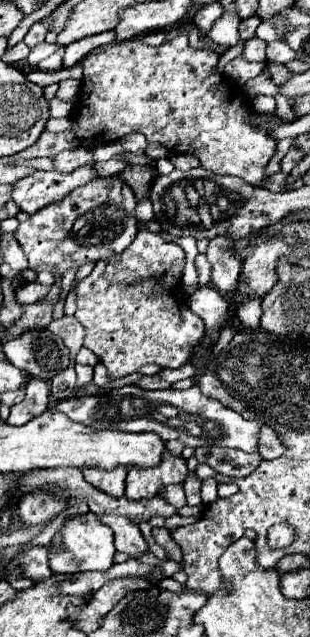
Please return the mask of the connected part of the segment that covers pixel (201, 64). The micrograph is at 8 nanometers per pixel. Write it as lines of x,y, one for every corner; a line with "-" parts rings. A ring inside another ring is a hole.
180,35
168,43
158,47
146,45
138,39
130,41
116,41
102,49
92,51
84,57
84,79
78,93
78,109
74,111
74,127
64,133
42,133
38,143
22,151
18,157
34,159
34,157
52,157
58,155
62,149
74,147
98,147
110,141
118,141
128,133
142,133
148,143
160,143
168,151
176,153
190,153
200,159
202,167
214,171
216,175
232,175
240,177
250,185
264,187
266,165
276,151
274,139
262,131
262,127
250,127
246,123
246,99
242,89
226,75
214,73
214,65
218,63
218,55
202,49
192,49
188,45
188,37

